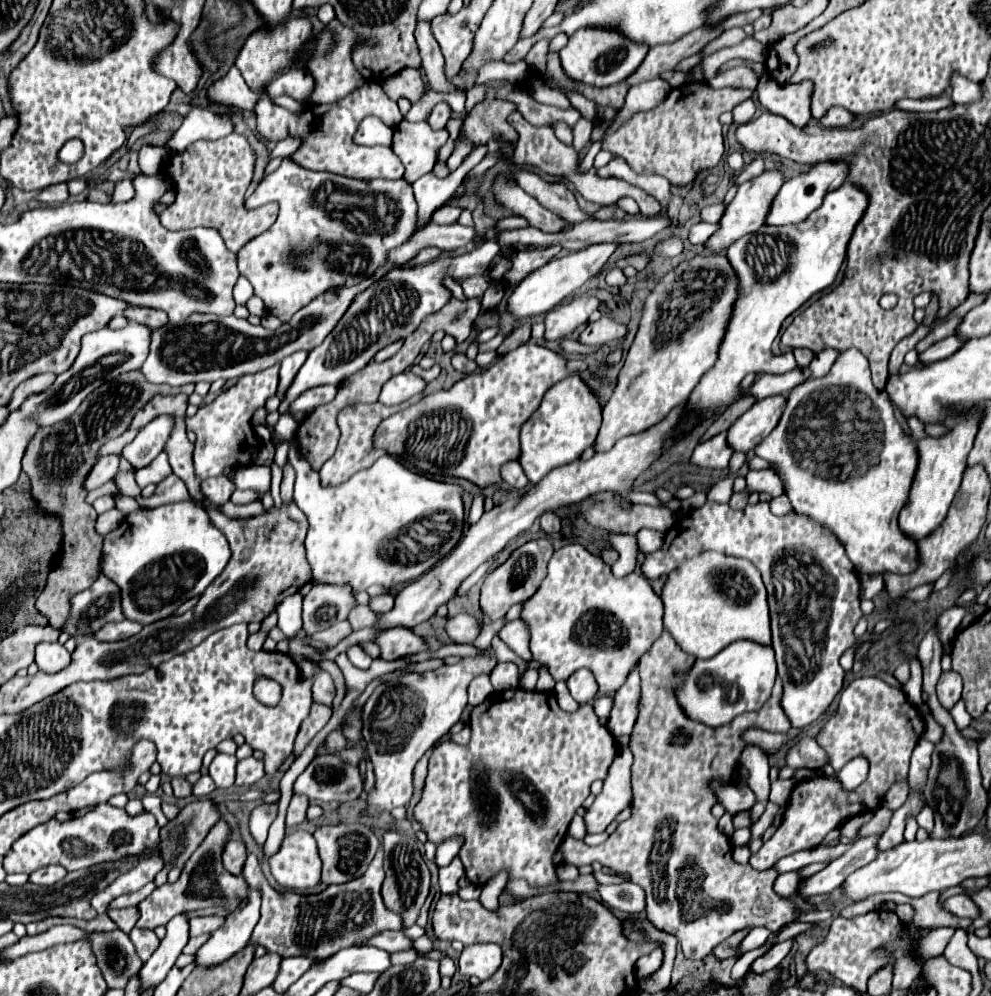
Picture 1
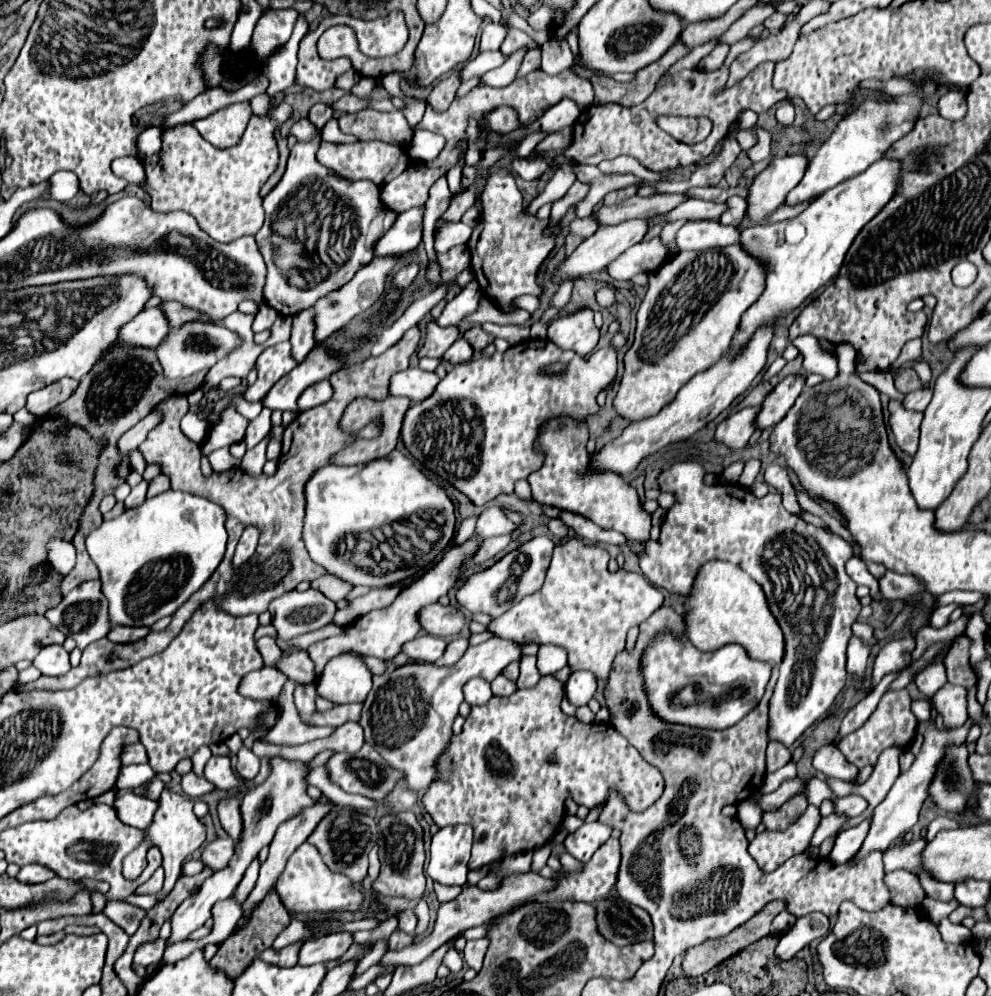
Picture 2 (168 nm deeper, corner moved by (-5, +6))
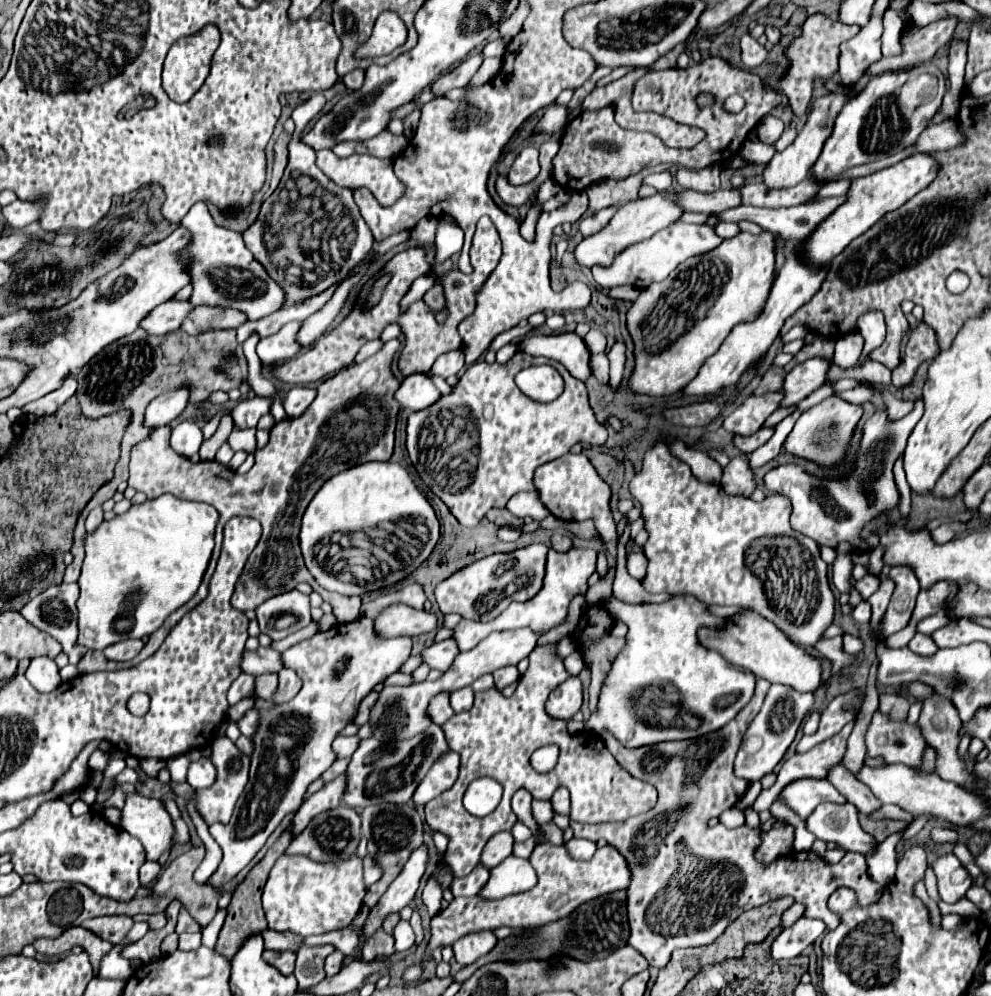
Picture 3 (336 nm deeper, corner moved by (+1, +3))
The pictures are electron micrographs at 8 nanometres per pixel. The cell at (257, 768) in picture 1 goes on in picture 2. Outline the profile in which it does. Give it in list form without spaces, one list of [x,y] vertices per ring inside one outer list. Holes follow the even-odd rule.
[[[245,746],[237,754],[237,772],[247,780],[253,780],[259,774],[259,758]]]

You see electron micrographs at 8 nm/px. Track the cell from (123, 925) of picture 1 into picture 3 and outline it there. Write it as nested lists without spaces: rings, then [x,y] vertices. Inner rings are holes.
[[[97,917],[97,919],[87,919],[83,923],[85,929],[89,929],[91,933],[95,933],[97,937],[109,941],[109,943],[119,943],[121,935],[125,935],[125,931],[129,931],[129,927],[133,927],[133,919],[131,917]]]

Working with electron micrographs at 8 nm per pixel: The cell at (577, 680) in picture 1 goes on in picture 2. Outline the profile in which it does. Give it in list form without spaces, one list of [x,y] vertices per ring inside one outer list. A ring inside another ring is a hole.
[[[587,670],[571,672],[567,680],[567,698],[573,706],[587,704],[593,698],[595,690],[597,690],[597,678],[593,672],[587,672]]]

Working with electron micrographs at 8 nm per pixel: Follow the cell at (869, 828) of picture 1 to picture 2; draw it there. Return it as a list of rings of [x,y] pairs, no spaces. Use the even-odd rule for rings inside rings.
[[[829,814],[829,816],[825,816],[821,820],[821,824],[819,824],[819,828],[815,830],[815,836],[813,836],[811,846],[819,846],[823,840],[835,836],[843,828],[845,822],[849,822],[849,816],[847,814]]]

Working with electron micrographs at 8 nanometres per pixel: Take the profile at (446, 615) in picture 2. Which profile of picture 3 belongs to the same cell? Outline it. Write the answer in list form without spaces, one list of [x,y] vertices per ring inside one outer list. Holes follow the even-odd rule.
[[[397,603],[385,607],[375,619],[373,619],[373,629],[377,637],[389,639],[389,637],[415,637],[421,633],[429,633],[437,629],[437,619],[433,613],[427,611],[417,611],[409,605]]]

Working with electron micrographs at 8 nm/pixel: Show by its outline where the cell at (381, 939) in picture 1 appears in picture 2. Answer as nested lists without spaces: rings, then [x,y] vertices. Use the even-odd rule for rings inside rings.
[[[337,932],[337,934],[327,934],[319,940],[309,940],[301,946],[299,964],[307,966],[307,964],[317,964],[327,960],[339,960],[349,946],[353,946],[351,932]]]

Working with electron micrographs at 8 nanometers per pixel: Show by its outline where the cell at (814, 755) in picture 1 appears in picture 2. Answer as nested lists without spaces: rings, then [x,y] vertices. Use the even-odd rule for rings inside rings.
[[[825,744],[819,750],[815,750],[813,768],[817,772],[823,772],[825,776],[841,778],[841,780],[847,780],[847,782],[851,782],[857,774],[857,768],[853,764],[849,764],[845,760],[845,756],[839,752],[839,748],[833,746],[833,744]]]

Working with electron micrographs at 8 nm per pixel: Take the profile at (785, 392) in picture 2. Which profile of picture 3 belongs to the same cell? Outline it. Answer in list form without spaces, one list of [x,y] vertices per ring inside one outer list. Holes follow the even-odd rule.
[[[813,357],[801,365],[795,365],[795,369],[785,377],[785,385],[783,385],[785,399],[781,407],[797,405],[815,389],[819,389],[827,381],[829,367],[831,367],[831,359],[827,357]]]

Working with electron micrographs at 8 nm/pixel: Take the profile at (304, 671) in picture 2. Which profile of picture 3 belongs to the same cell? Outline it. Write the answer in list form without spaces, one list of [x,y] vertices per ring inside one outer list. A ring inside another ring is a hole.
[[[259,647],[255,651],[245,649],[241,655],[241,673],[247,675],[263,675],[263,673],[277,673],[283,669],[281,655],[269,647]]]

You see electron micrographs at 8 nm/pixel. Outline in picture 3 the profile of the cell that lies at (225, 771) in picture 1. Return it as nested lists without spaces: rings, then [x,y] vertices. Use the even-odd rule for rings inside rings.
[[[199,759],[195,763],[189,765],[189,771],[187,771],[187,783],[193,787],[193,789],[205,789],[205,787],[211,787],[213,785],[213,779],[215,779],[217,771],[211,763],[211,759]]]

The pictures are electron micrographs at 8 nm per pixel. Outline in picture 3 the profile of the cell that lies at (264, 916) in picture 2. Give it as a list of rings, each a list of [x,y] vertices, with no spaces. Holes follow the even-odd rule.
[[[285,829],[285,831],[281,833],[281,837],[271,845],[271,849],[267,851],[267,855],[247,873],[247,877],[243,879],[243,883],[235,889],[235,893],[233,893],[229,905],[227,905],[227,917],[225,917],[223,929],[221,929],[221,933],[219,933],[217,947],[215,947],[215,951],[221,953],[221,955],[225,955],[227,959],[231,959],[231,957],[239,951],[241,943],[243,943],[249,935],[259,933],[259,931],[263,931],[263,929],[267,927],[267,923],[265,923],[265,913],[263,913],[263,909],[261,909],[261,887],[265,885],[265,879],[269,877],[269,871],[271,871],[273,863],[277,861],[277,857],[281,857],[281,855],[285,853],[285,849],[287,849],[287,845],[291,843],[291,839],[293,839],[293,833]]]

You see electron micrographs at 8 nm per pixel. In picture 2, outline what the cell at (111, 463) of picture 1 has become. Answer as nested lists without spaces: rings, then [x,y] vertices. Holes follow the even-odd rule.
[[[153,410],[149,416],[145,416],[135,428],[131,428],[129,432],[125,432],[125,434],[119,438],[119,442],[117,442],[117,450],[119,450],[121,454],[125,454],[125,452],[129,452],[129,450],[135,450],[135,448],[145,440],[147,432],[149,432],[155,424],[159,424],[159,412],[157,412],[157,410]]]

